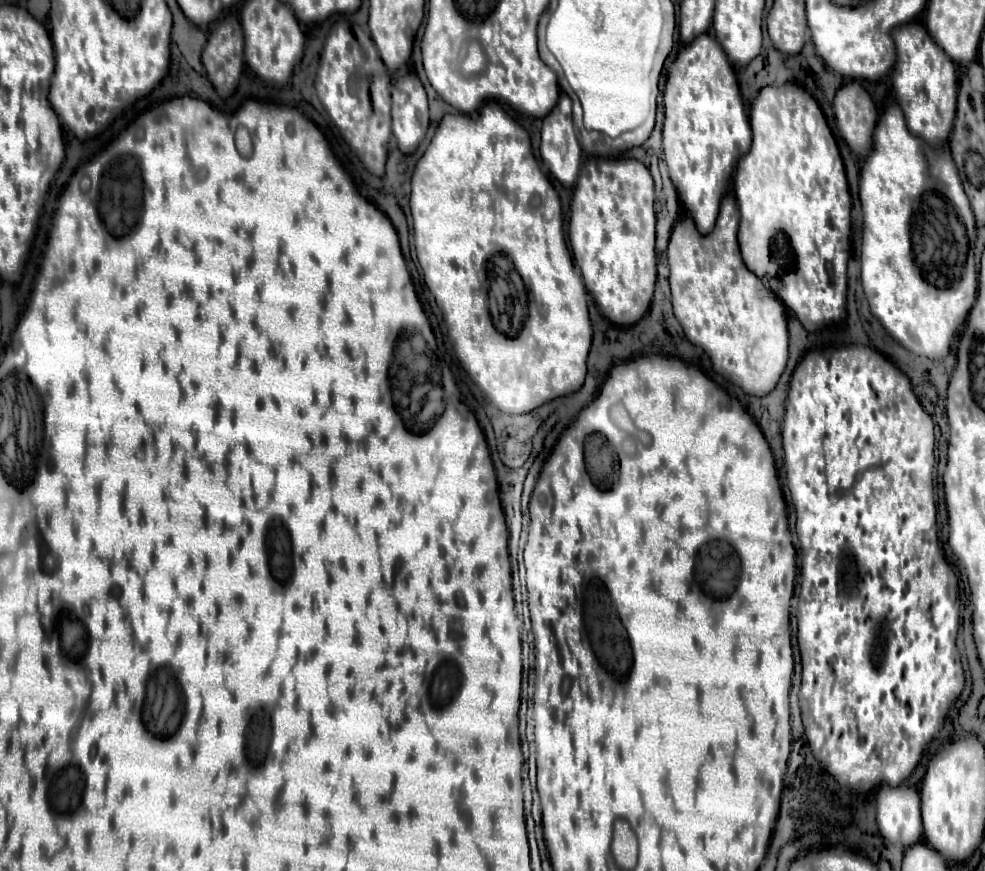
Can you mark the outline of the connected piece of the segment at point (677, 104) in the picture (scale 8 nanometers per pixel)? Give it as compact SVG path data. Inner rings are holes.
M700 34L674 60L664 90L664 160L670 180L700 234L708 234L718 218L720 202L736 170L738 158L744 156L752 142L750 120L738 90L736 74L728 64L720 44L710 34Z

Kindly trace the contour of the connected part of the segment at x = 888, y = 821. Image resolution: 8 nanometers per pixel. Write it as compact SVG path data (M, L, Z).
M886 786L876 792L878 828L882 836L904 848L922 840L920 794L912 786Z

